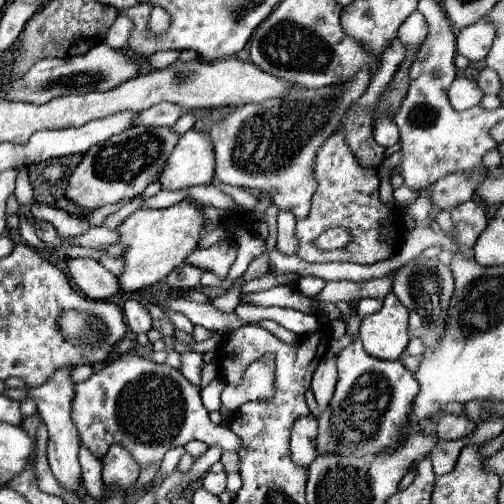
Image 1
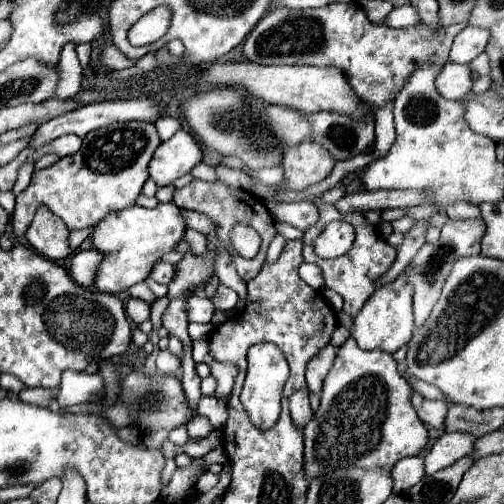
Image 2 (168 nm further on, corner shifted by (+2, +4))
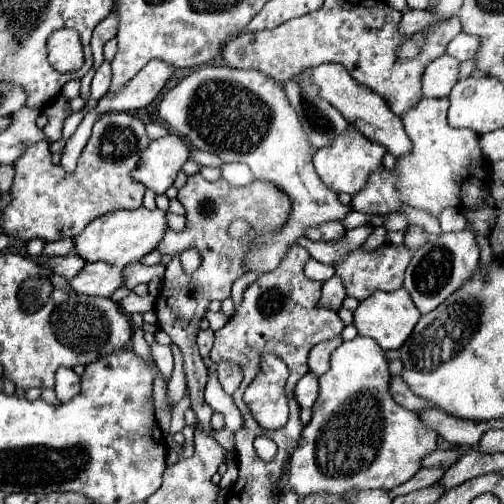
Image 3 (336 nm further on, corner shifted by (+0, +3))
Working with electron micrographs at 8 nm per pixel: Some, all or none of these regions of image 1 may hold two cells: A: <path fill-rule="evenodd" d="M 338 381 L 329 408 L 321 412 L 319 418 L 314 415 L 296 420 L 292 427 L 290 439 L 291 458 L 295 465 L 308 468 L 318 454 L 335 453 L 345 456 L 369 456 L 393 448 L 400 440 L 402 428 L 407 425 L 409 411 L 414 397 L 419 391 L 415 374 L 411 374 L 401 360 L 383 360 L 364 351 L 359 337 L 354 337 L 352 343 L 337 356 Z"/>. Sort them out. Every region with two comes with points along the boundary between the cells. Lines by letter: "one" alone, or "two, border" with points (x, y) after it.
A: two, border (317, 418), (318, 428), (316, 430), (315, 445), (319, 453)

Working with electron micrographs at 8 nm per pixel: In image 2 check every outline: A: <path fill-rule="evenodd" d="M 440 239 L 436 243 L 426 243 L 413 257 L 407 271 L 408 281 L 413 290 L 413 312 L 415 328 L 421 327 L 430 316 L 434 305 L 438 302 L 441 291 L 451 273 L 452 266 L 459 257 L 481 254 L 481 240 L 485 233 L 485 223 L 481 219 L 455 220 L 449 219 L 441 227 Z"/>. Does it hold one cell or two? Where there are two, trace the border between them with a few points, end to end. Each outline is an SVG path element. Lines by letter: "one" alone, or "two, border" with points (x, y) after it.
A: one

